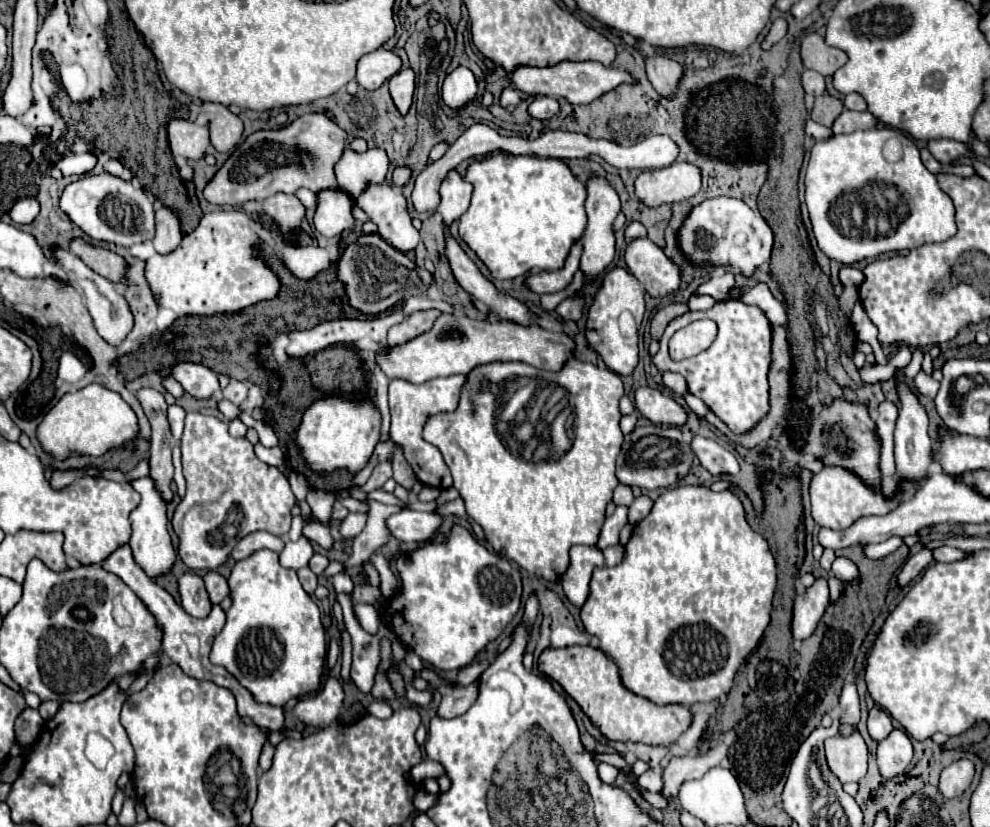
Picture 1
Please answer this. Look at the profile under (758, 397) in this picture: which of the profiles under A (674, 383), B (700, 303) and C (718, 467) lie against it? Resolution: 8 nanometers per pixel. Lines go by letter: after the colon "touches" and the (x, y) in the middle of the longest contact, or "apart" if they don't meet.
A: touches (682, 377)
B: touches (703, 309)
C: apart

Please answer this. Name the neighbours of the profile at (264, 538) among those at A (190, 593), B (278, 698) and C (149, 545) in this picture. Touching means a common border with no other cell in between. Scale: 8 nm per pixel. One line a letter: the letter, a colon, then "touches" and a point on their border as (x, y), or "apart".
A: apart
B: touches (258, 552)
C: apart

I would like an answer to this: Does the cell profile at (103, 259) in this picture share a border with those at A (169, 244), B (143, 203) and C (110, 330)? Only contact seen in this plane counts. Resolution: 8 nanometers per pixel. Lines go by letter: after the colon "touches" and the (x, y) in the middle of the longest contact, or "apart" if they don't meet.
A: apart
B: touches (103, 243)
C: touches (90, 268)

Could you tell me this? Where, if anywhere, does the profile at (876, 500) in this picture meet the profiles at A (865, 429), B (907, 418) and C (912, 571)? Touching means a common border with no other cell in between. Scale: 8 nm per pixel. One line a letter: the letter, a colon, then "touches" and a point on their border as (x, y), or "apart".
A: touches (856, 473)
B: touches (908, 478)
C: apart

